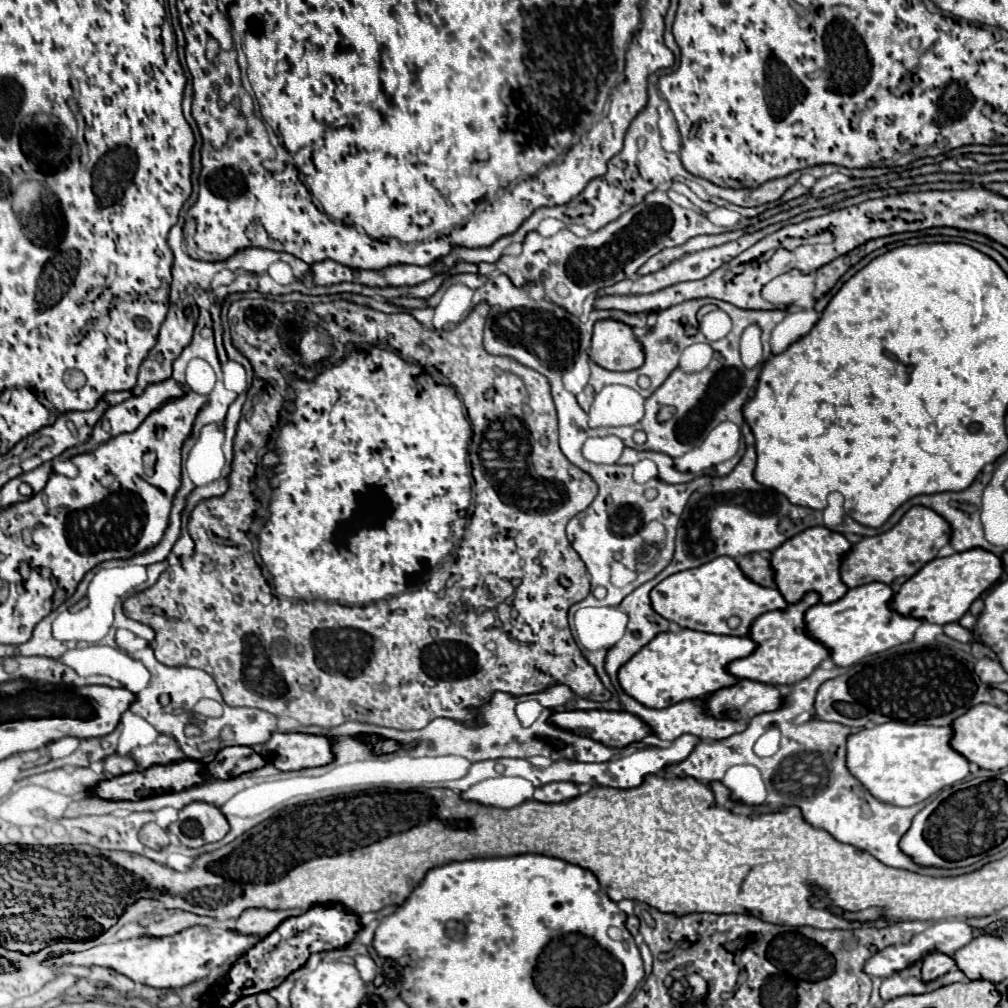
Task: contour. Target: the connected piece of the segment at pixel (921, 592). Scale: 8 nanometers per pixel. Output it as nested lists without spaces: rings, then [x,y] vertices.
[[[982,548],[956,552],[948,558],[934,558],[918,574],[902,584],[902,588],[892,598],[892,608],[902,616],[914,616],[940,626],[958,622],[968,612],[970,604],[1002,576],[1002,570],[1000,556]]]

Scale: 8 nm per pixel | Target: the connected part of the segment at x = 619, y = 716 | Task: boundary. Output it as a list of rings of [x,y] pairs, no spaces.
[[[562,710],[562,712],[554,712],[550,722],[556,724],[558,728],[570,730],[580,736],[588,736],[588,738],[598,740],[612,748],[626,748],[634,742],[642,742],[646,736],[652,736],[652,730],[648,730],[648,726],[644,726],[644,722],[640,722],[640,718],[636,718],[634,714],[628,714],[628,712],[608,712],[608,710],[588,710],[588,712],[572,710],[572,712],[568,712],[568,710]]]

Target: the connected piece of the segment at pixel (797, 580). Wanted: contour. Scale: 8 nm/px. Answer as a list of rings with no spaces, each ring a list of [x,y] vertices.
[[[814,526],[796,534],[780,548],[776,548],[770,558],[780,594],[786,598],[788,604],[800,602],[800,598],[804,598],[804,594],[812,590],[820,594],[820,600],[824,604],[832,604],[840,600],[848,592],[848,586],[840,578],[840,566],[844,556],[850,552],[850,548],[852,544],[840,532],[828,530],[824,526]]]

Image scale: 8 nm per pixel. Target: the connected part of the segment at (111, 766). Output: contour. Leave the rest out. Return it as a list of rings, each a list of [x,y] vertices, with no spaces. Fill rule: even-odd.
[[[112,754],[112,756],[108,756],[104,760],[104,772],[106,772],[108,778],[122,776],[122,774],[128,774],[128,772],[134,772],[134,770],[136,770],[136,764],[134,764],[134,760],[130,756],[122,758],[118,754]]]

